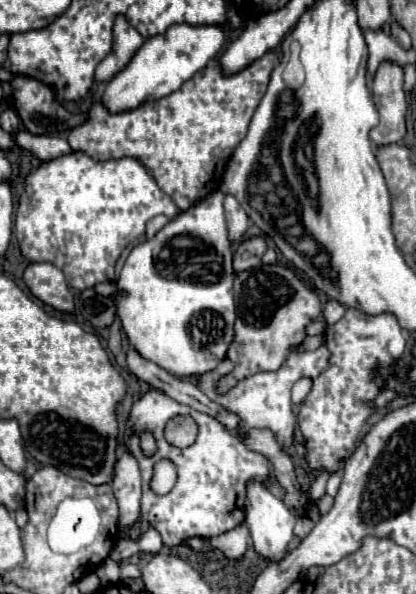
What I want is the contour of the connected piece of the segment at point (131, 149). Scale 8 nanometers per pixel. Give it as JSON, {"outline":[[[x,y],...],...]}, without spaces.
{"outline":[[[273,51],[231,77],[221,75],[219,67],[211,65],[195,73],[171,95],[159,101],[149,101],[127,113],[111,115],[101,103],[95,103],[87,123],[69,133],[69,145],[75,151],[87,153],[95,161],[121,157],[139,159],[173,203],[181,211],[187,211],[195,201],[201,201],[219,189],[225,165],[247,135],[251,117],[265,95],[271,71],[277,65],[279,57]]]}

